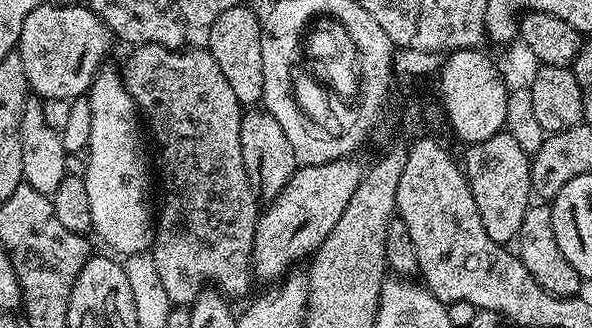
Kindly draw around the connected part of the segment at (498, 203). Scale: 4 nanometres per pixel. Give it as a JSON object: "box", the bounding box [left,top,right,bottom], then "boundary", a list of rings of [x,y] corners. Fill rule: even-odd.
{"box":[464,132,532,243],"boundary":[[[507,132],[488,136],[488,140],[483,142],[469,143],[465,150],[464,173],[470,185],[472,200],[476,200],[484,232],[488,232],[488,236],[497,242],[513,243],[520,232],[520,224],[524,224],[524,212],[532,205],[531,155],[526,154]]]}

